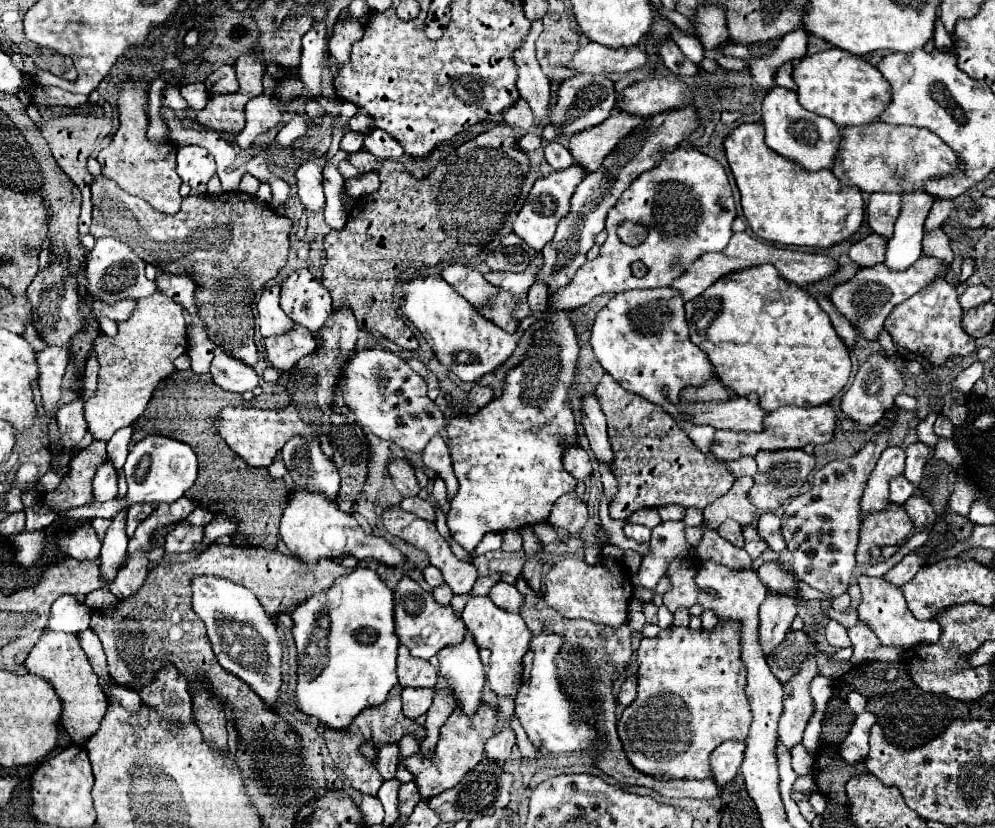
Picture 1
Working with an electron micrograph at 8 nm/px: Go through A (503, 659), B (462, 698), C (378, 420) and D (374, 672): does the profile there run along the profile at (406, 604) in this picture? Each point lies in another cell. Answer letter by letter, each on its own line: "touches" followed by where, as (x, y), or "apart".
A: touches (465, 623)
B: touches (453, 645)
C: apart
D: touches (394, 619)

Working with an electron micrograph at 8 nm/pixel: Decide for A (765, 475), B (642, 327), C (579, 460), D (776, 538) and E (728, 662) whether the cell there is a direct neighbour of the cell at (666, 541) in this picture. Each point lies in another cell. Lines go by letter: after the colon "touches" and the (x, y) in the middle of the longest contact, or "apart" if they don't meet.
A: apart
B: apart
C: apart
D: apart
E: apart

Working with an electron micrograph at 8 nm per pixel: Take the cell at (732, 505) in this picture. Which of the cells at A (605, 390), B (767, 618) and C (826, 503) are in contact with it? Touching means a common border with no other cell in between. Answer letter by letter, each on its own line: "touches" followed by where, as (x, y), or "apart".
A: touches (720, 497)
B: apart
C: apart

